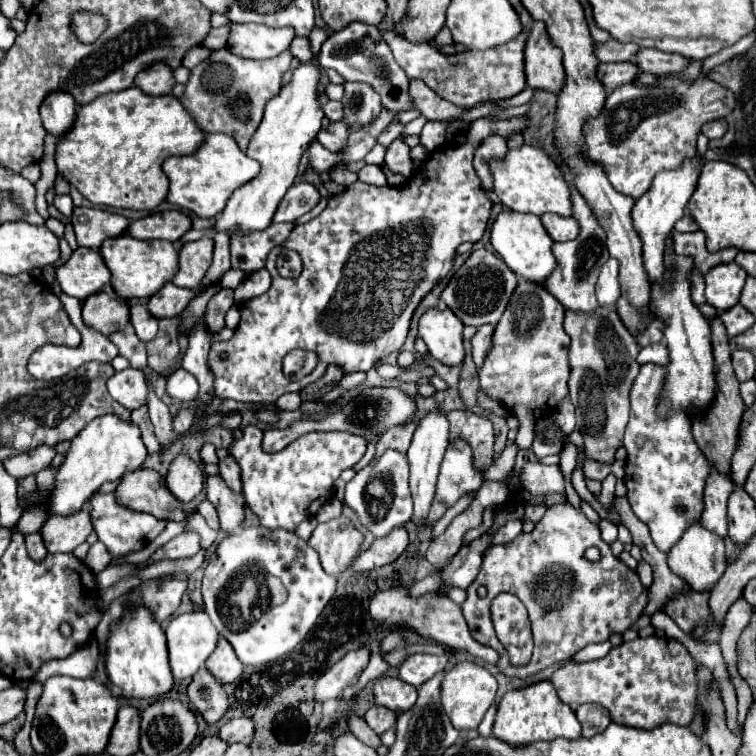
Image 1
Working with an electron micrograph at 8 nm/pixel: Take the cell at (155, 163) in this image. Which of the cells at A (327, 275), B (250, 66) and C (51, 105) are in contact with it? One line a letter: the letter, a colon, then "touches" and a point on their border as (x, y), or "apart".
A: apart
B: touches (190, 116)
C: touches (71, 124)

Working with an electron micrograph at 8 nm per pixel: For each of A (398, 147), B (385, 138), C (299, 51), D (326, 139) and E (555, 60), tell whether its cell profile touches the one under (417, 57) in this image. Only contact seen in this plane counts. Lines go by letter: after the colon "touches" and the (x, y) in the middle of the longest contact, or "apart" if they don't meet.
A: apart
B: apart
C: apart
D: apart
E: touches (524, 59)

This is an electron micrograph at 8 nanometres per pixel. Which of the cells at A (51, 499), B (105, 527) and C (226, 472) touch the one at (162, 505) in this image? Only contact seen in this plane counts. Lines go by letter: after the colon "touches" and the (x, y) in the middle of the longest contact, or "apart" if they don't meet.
A: touches (131, 472)
B: touches (136, 509)
C: apart

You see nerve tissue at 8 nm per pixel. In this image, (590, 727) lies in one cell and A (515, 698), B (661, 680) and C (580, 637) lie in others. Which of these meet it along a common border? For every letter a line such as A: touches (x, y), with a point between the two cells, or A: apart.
A: touches (579, 722)
B: touches (597, 704)
C: apart

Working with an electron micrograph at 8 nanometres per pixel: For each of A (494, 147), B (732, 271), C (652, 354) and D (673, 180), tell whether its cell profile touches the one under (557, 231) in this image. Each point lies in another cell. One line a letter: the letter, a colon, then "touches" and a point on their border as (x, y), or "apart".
A: apart
B: apart
C: apart
D: apart

